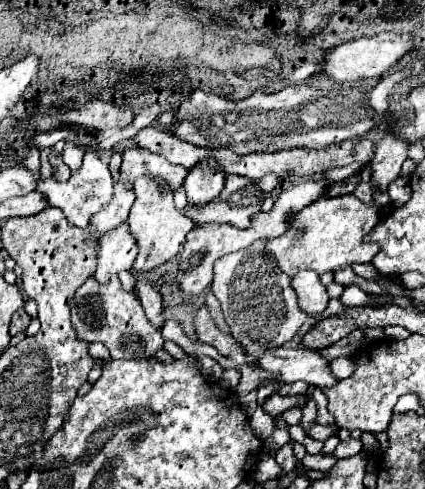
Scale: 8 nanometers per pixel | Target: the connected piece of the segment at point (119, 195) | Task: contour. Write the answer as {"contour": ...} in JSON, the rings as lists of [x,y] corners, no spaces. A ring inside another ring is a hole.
{"contour":[[[116,182],[112,200],[106,206],[102,206],[102,210],[98,214],[94,214],[94,218],[90,222],[90,226],[98,228],[98,232],[94,236],[98,238],[104,232],[118,226],[122,220],[126,220],[130,214],[130,208],[134,204],[134,198],[136,198],[136,194],[134,194],[134,188],[130,184],[118,184]]]}

